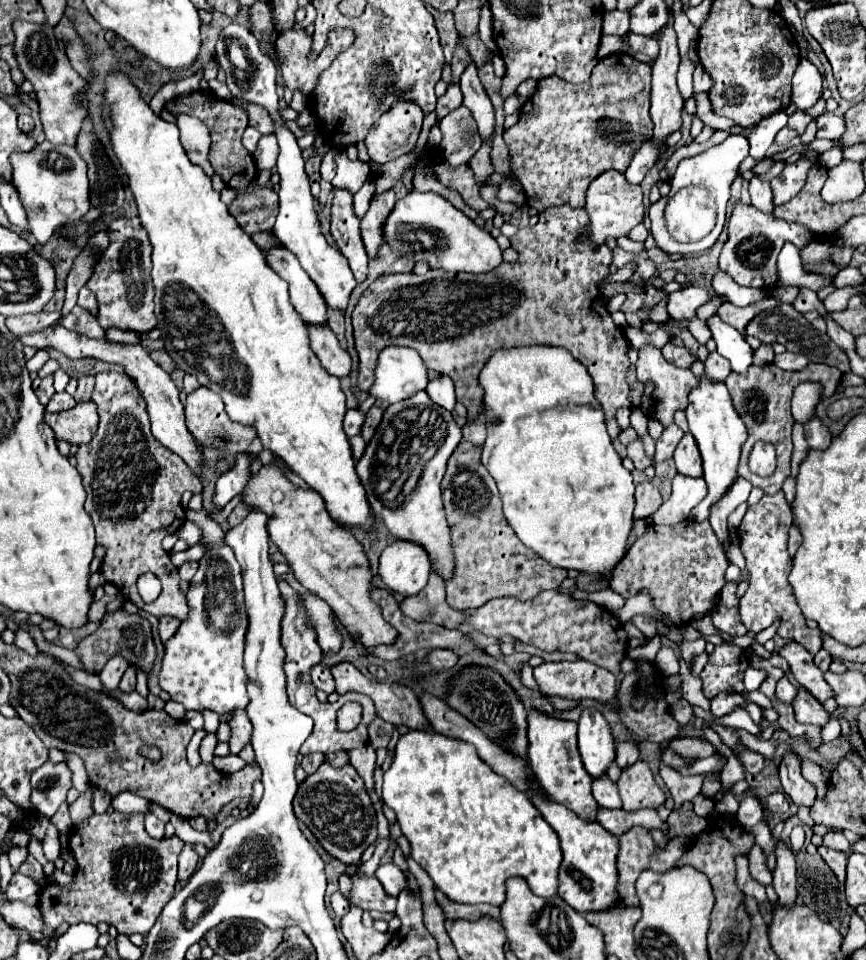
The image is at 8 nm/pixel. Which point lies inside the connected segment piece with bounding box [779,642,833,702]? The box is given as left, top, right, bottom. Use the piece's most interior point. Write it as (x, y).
(801, 662)

